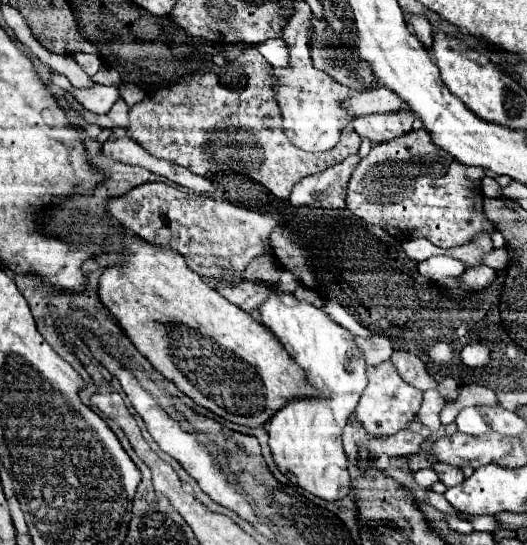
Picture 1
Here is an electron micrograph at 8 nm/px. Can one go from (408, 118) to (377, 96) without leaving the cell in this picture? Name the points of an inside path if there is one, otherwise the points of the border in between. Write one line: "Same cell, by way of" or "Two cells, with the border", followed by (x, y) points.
Two cells, with the border (353, 118), (361, 117), (362, 115), (391, 113), (396, 112), (397, 110), (409, 109)

